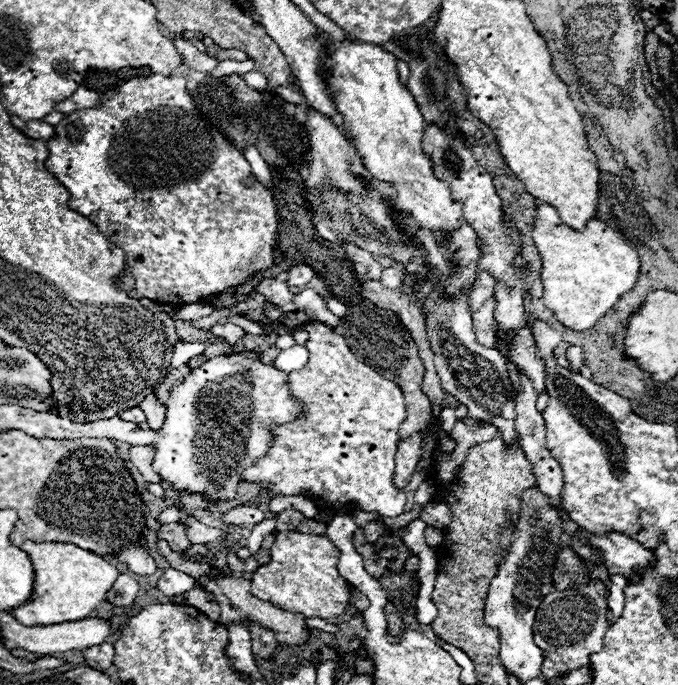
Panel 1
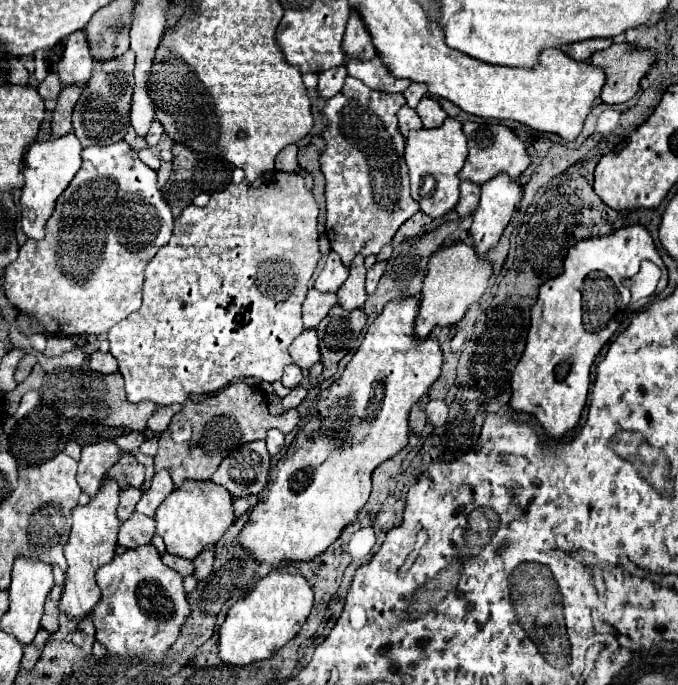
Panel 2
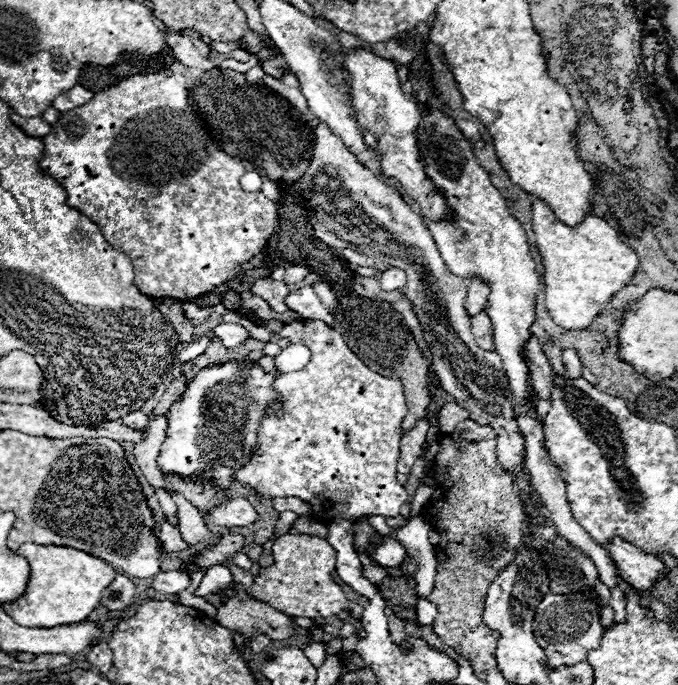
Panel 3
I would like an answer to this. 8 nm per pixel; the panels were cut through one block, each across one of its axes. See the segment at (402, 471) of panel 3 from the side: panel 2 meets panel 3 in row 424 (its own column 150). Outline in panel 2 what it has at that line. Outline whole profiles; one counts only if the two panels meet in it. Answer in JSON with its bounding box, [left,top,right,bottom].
[148,406,178,432]

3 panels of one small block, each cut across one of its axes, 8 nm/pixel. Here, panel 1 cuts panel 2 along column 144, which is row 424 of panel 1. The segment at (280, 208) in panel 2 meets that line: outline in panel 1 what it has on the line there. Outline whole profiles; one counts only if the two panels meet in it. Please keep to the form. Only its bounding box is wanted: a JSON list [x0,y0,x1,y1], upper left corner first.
[242,320,406,516]

